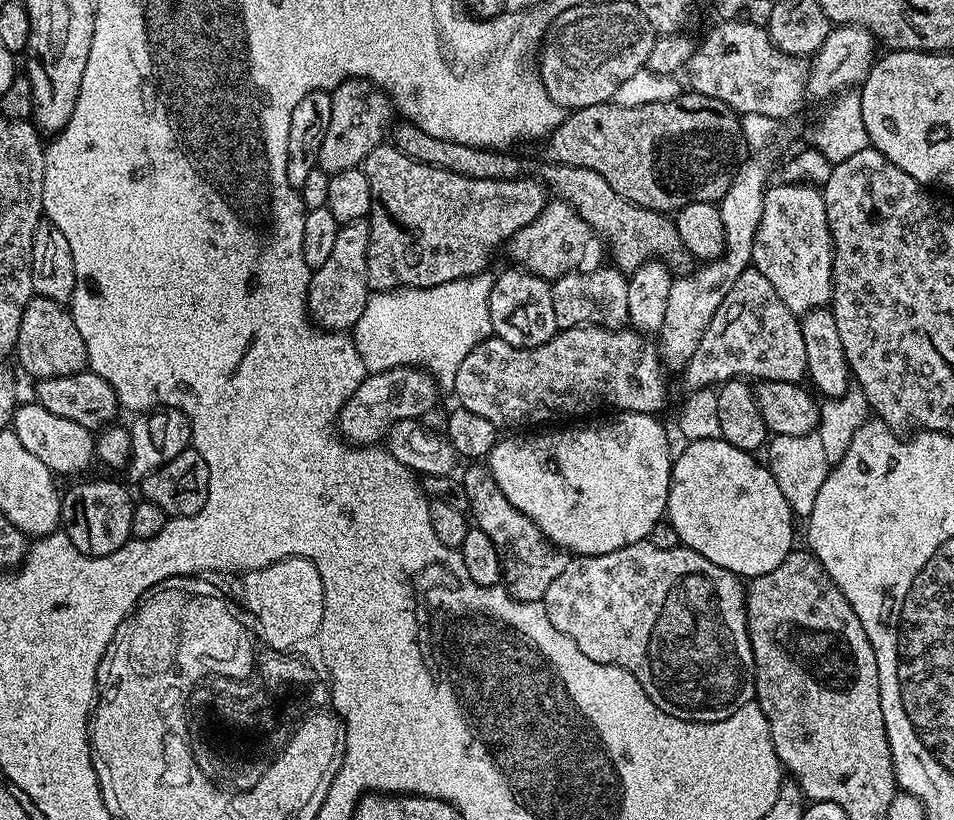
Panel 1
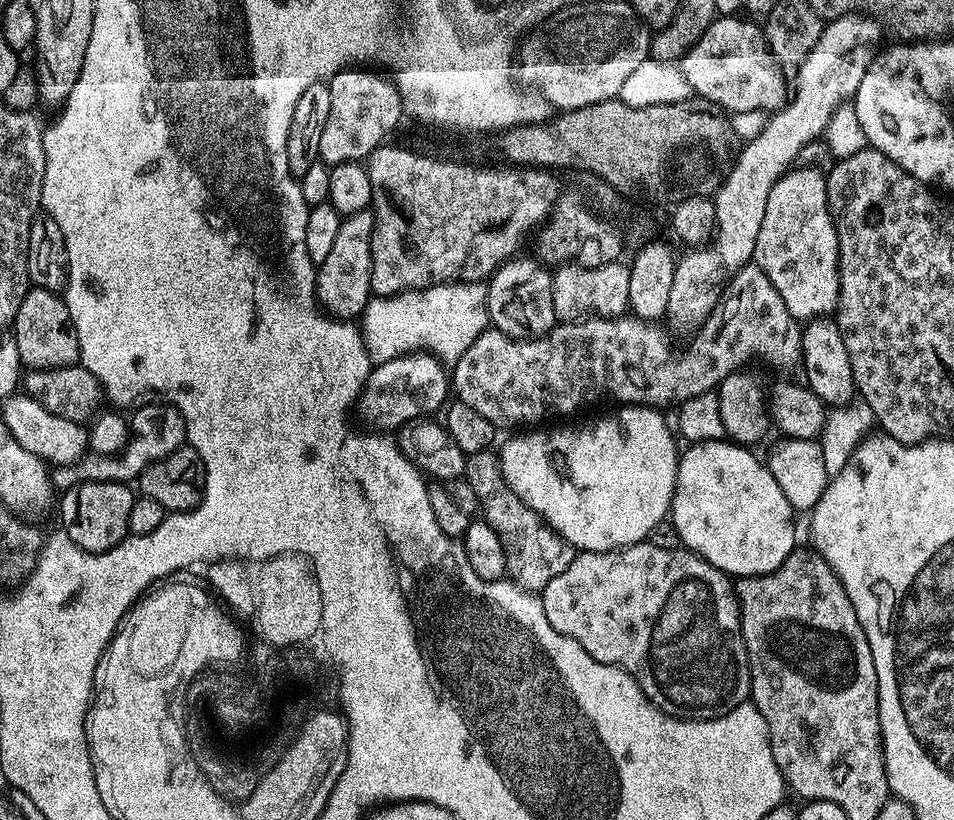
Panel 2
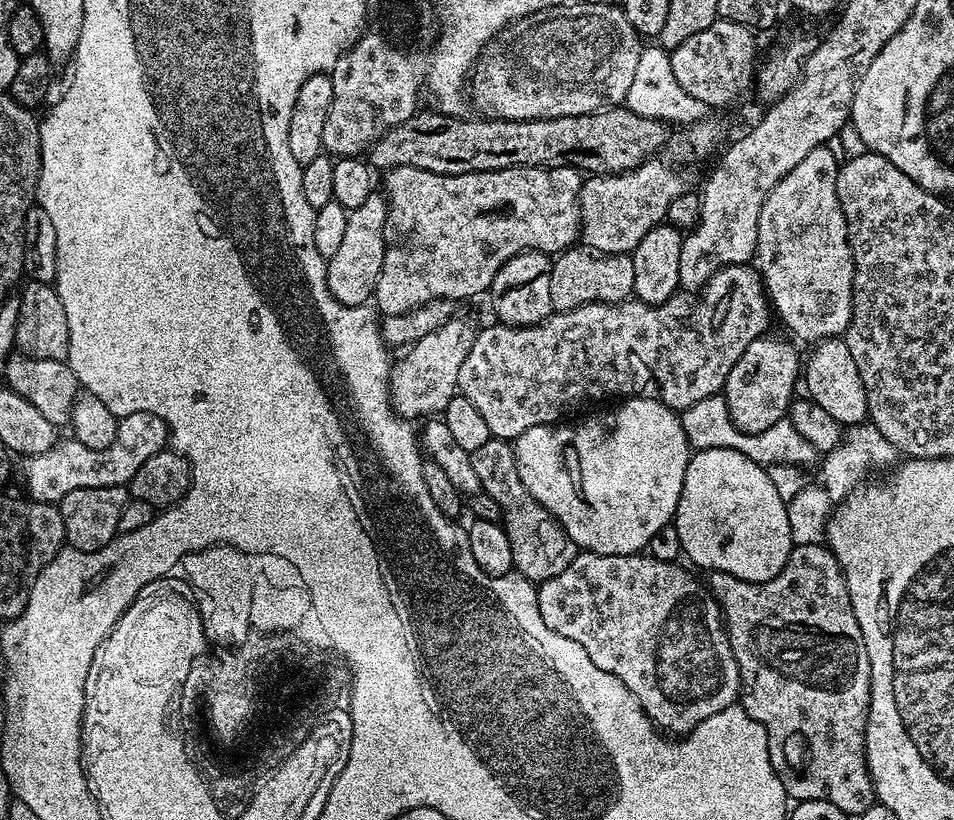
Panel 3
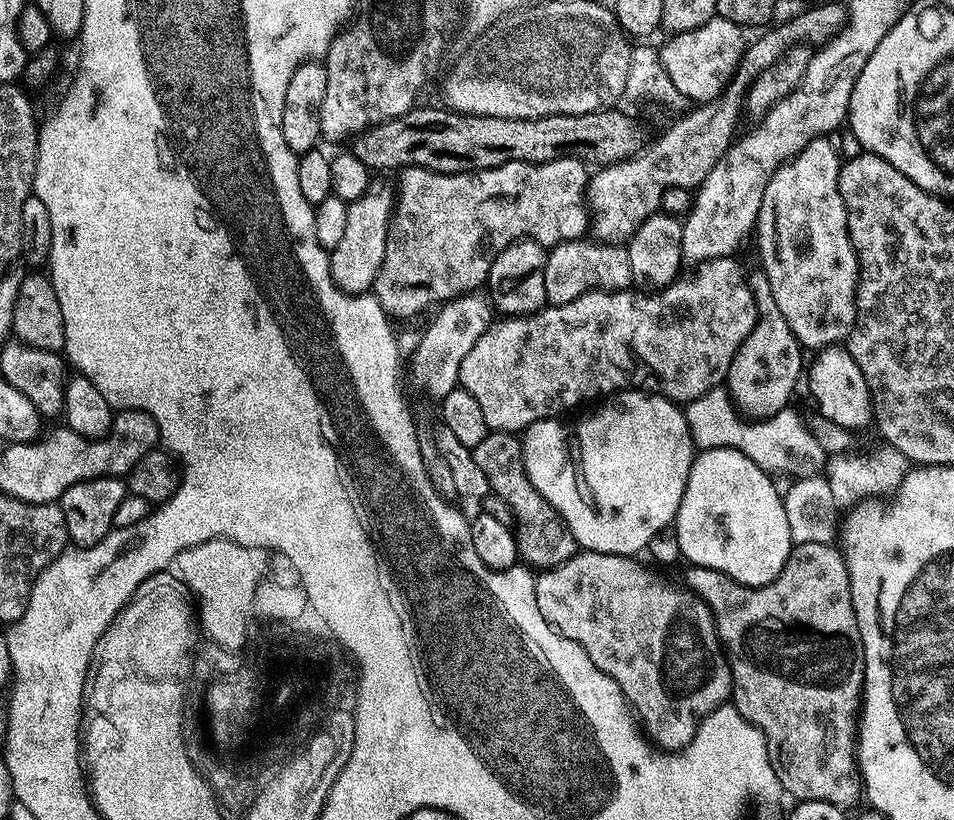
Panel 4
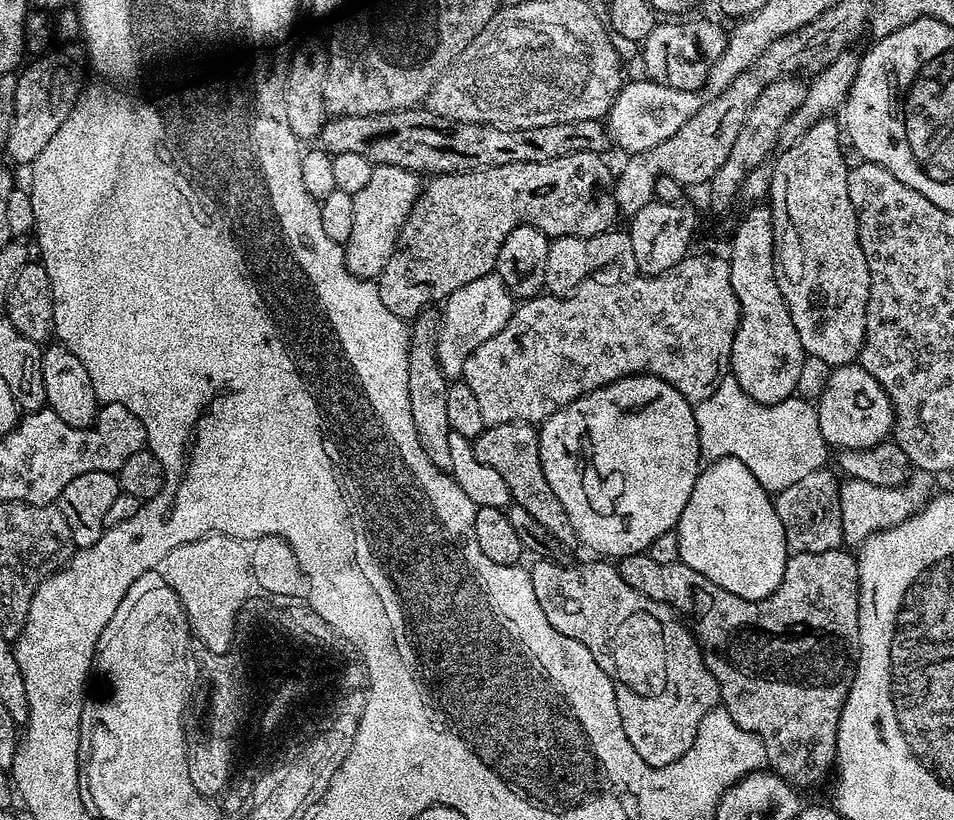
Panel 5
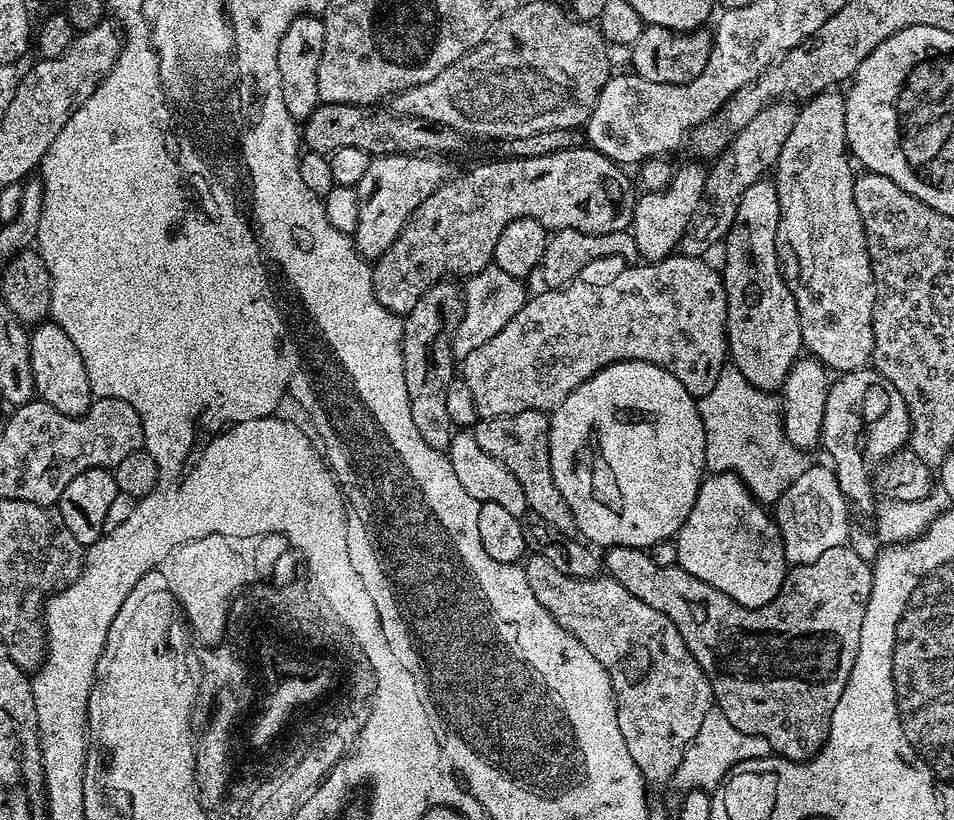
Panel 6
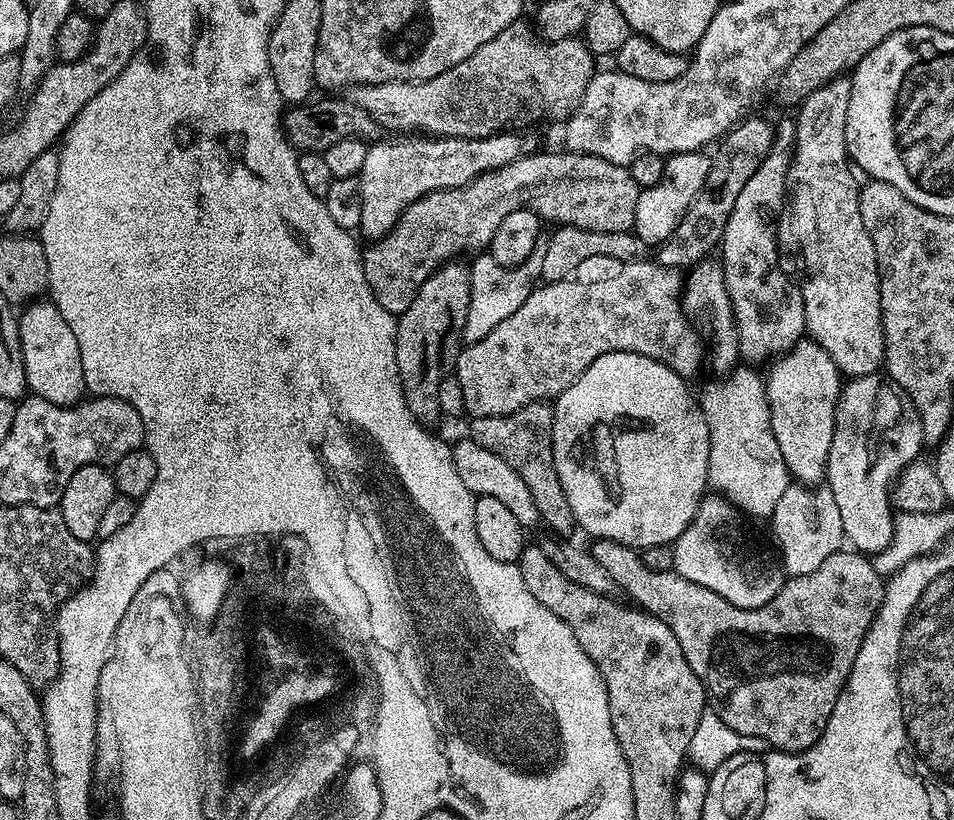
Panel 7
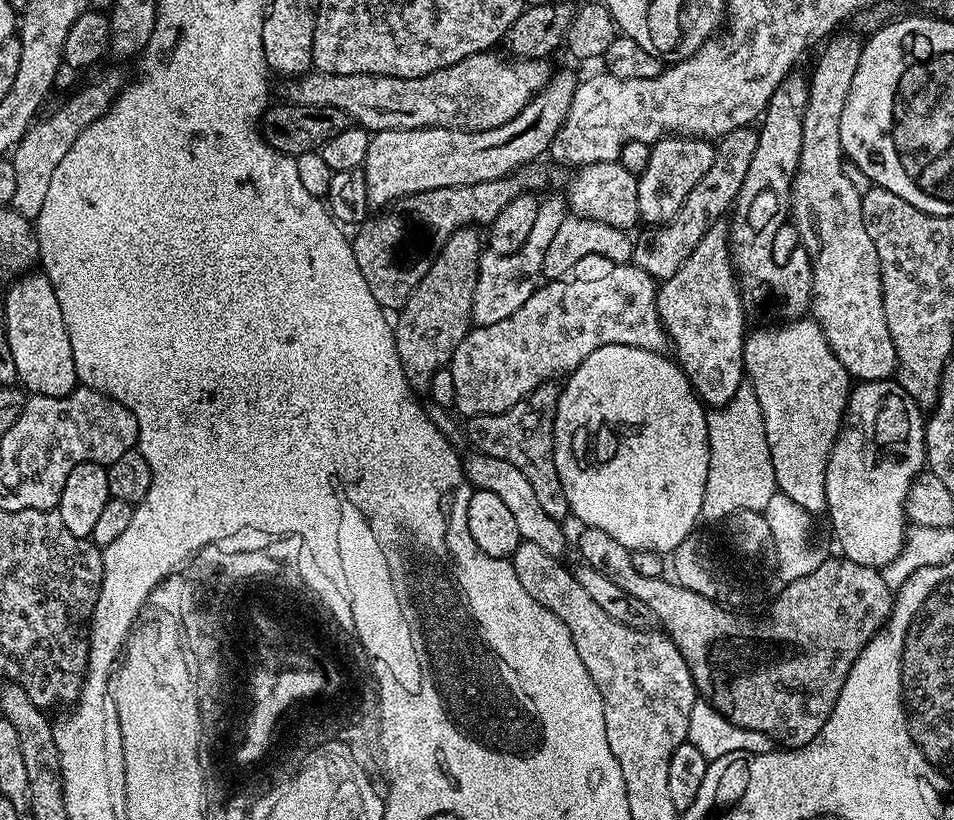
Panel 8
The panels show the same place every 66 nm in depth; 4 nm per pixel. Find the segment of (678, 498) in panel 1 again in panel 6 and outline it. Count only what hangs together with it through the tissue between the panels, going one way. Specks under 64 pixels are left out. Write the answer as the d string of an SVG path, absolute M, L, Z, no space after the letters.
M720 472L705 477L700 484L698 498L691 507L686 522L675 537L678 546L678 564L688 574L715 589L722 590L730 599L747 608L761 608L768 605L778 594L787 576L788 563L783 543L773 517L767 509L752 497L741 478L734 473Z

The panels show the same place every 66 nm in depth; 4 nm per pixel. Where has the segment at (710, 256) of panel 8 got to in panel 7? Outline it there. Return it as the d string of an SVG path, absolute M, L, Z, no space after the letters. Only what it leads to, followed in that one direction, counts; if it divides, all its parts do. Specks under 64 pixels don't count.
M709 258L692 265L682 289L682 307L685 313L693 317L696 315L700 319L698 328L701 333L706 334L706 360L710 368L712 364L716 372L722 372L721 374L732 372L737 367L741 355L736 333L736 319L730 302L730 294L726 288L723 263Z

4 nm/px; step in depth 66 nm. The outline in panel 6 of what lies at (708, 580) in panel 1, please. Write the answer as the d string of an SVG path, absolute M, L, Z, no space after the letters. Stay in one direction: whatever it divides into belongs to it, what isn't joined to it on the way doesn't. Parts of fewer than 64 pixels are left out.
M535 554L529 555L522 567L541 609L550 613L564 633L578 638L578 642L582 642L582 646L586 646L586 650L590 650L610 674L612 692L616 696L618 730L622 730L622 739L626 742L626 750L630 750L630 758L634 758L634 766L638 766L649 785L671 781L678 766L685 763L690 742L694 742L698 729L702 727L702 718L714 708L710 682L702 666L698 666L690 654L686 642L682 642L678 626L674 626L666 614L654 610L654 606L646 606L646 602L634 598L626 586L607 574L593 576L590 580L574 578L562 574L562 570L554 570L547 558Z

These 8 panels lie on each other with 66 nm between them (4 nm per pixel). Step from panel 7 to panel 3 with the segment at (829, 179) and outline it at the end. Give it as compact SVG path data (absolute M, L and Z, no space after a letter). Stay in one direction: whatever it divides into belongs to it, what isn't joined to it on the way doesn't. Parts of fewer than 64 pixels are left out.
M821 146L810 150L790 174L783 176L768 192L758 218L758 242L756 243L755 263L771 307L780 315L780 320L793 332L797 341L831 340L843 337L852 317L852 282L854 268L850 254L850 242L846 230L846 218L838 202L836 174L838 159L831 147Z

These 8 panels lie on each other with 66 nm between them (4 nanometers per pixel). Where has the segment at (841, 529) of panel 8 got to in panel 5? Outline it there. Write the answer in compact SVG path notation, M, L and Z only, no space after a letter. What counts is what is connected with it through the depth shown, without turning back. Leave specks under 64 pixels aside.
M859 363L838 364L831 369L828 381L816 404L822 438L833 449L872 448L893 435L892 399L886 390Z

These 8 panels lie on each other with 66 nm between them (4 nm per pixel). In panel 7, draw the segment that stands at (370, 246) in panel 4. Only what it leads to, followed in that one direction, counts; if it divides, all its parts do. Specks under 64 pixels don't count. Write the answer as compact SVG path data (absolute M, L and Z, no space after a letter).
M516 130L495 136L466 138L465 136L437 136L435 138L382 138L369 147L366 162L358 177L362 190L362 222L359 235L375 242L389 232L400 215L427 192L466 186L474 178L490 170L498 170L525 154L537 151L532 136L520 137Z

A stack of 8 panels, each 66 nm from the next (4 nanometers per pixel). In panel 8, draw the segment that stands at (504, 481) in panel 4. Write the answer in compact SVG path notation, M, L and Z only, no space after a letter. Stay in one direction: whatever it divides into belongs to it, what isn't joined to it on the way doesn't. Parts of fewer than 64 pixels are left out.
M549 382L525 398L519 400L510 410L499 412L496 416L469 416L468 440L481 456L502 458L502 462L510 462L526 474L534 495L538 498L542 510L550 514L550 518L561 522L569 519L566 490L562 490L562 478L558 478L558 466L554 466L554 418L560 401L560 388Z

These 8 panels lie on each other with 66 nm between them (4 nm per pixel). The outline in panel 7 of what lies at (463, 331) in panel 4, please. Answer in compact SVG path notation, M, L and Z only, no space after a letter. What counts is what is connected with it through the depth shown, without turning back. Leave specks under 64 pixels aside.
M537 246L530 254L530 258L526 258L526 262L513 268L502 266L490 254L477 255L475 257L477 260L471 261L470 310L466 314L466 326L464 327L464 340L467 343L473 344L486 338L486 334L490 334L490 330L494 330L494 326L498 326L498 322L510 318L510 314L514 314L514 310L518 310L518 306L522 306L522 302L526 302L534 285L541 279L543 257L543 247Z

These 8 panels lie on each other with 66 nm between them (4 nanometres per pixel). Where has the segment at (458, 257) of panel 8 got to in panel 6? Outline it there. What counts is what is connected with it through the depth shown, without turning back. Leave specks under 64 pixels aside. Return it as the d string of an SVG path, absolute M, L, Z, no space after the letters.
M452 282L435 284L418 302L414 302L414 310L403 317L404 333L402 334L402 366L406 374L406 398L410 406L410 414L414 417L414 426L427 445L434 450L447 453L454 425L450 422L450 414L446 410L446 386L454 378L452 364L452 339L454 330L464 313L464 298L459 287Z

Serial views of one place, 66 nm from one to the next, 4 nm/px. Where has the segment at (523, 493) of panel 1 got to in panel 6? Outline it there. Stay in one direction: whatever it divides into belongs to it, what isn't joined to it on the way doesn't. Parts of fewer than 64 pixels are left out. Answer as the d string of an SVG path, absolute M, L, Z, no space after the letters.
M627 360L606 366L598 374L582 382L582 386L578 386L578 390L574 390L570 398L566 398L566 402L562 402L554 409L548 421L550 470L554 470L554 482L558 490L562 490L562 498L566 498L566 506L570 506L574 514L577 533L589 545L601 544L601 549L604 550L610 548L648 550L653 544L673 539L677 535L683 523L686 522L691 507L698 498L700 484L706 477L706 431L703 430L697 401L697 397L688 393L686 386L682 386L682 382L678 382L678 378L674 378L674 374L670 374L662 366L654 366L650 362Z

